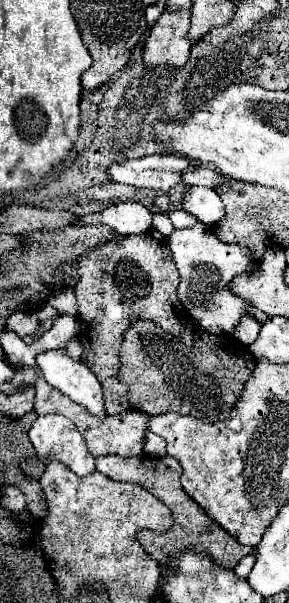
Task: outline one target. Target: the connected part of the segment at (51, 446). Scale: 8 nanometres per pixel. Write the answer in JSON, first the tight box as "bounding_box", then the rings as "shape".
{"bounding_box":[29,415,95,475],"shape":[[[39,415],[29,429],[29,439],[39,457],[61,461],[77,475],[87,475],[95,469],[95,457],[89,455],[81,433],[63,415]]]}

